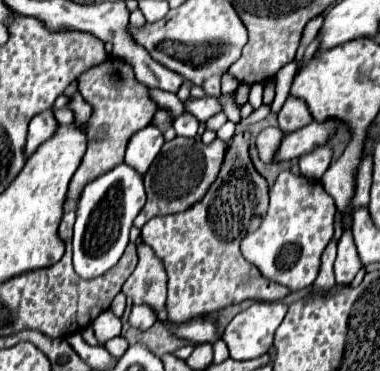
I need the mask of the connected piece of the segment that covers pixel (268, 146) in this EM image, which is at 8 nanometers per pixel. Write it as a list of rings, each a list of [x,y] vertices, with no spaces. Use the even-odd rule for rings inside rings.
[[[264,128],[264,130],[258,134],[256,146],[258,146],[260,158],[262,158],[264,162],[274,160],[272,156],[276,156],[282,138],[284,138],[284,132],[282,132],[280,128]]]

